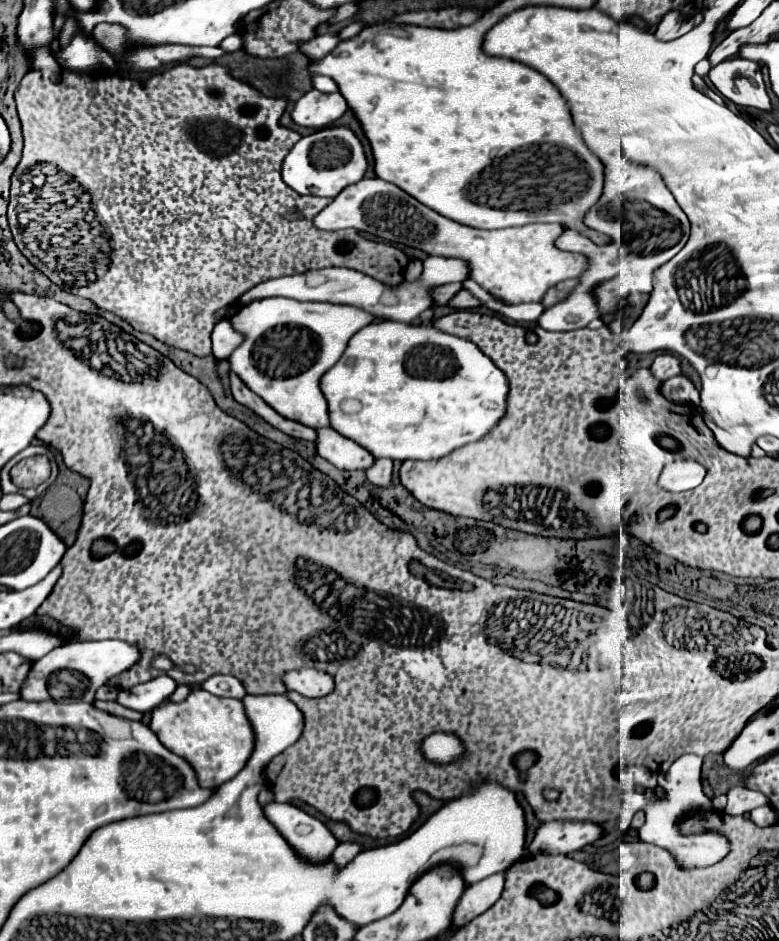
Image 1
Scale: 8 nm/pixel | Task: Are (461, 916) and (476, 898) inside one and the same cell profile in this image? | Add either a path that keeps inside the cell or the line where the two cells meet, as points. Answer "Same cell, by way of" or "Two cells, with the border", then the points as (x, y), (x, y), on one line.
Same cell, by way of (470, 909)

